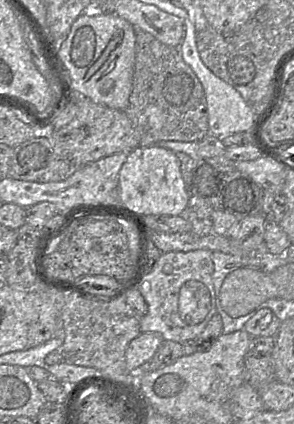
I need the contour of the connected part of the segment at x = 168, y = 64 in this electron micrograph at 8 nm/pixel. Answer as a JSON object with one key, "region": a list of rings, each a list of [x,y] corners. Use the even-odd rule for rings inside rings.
{"region":[[[139,27],[134,29],[132,90],[124,111],[138,132],[138,147],[147,147],[159,141],[203,140],[209,135],[205,92],[193,70],[184,62],[180,45],[167,46]]]}

